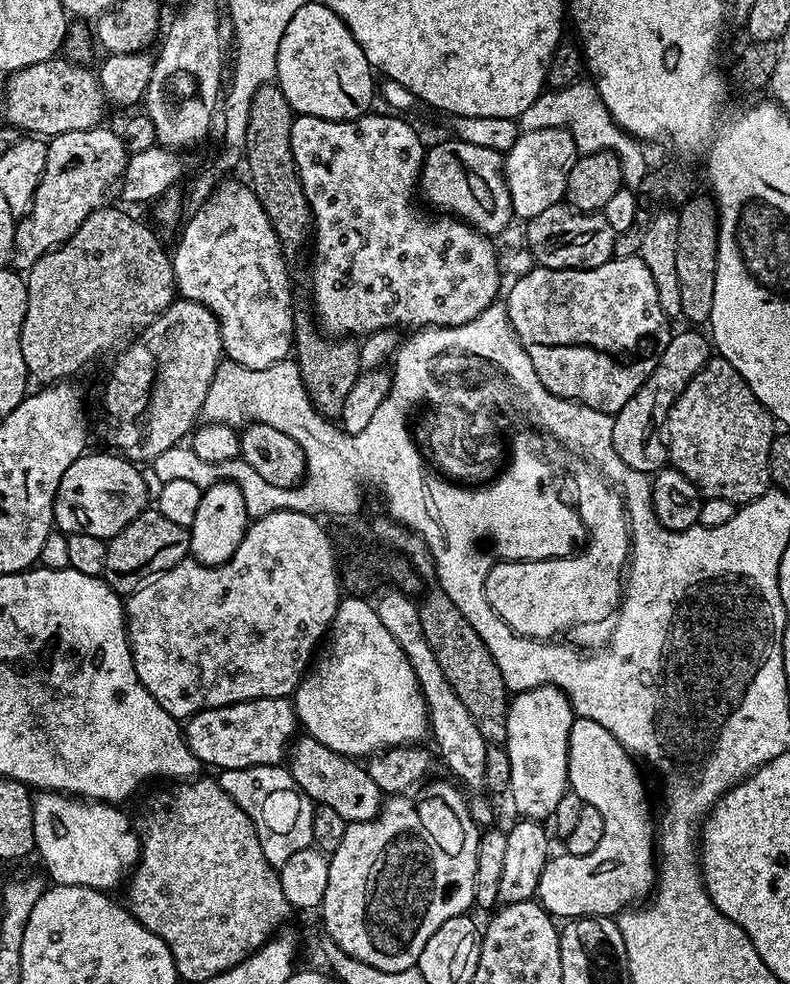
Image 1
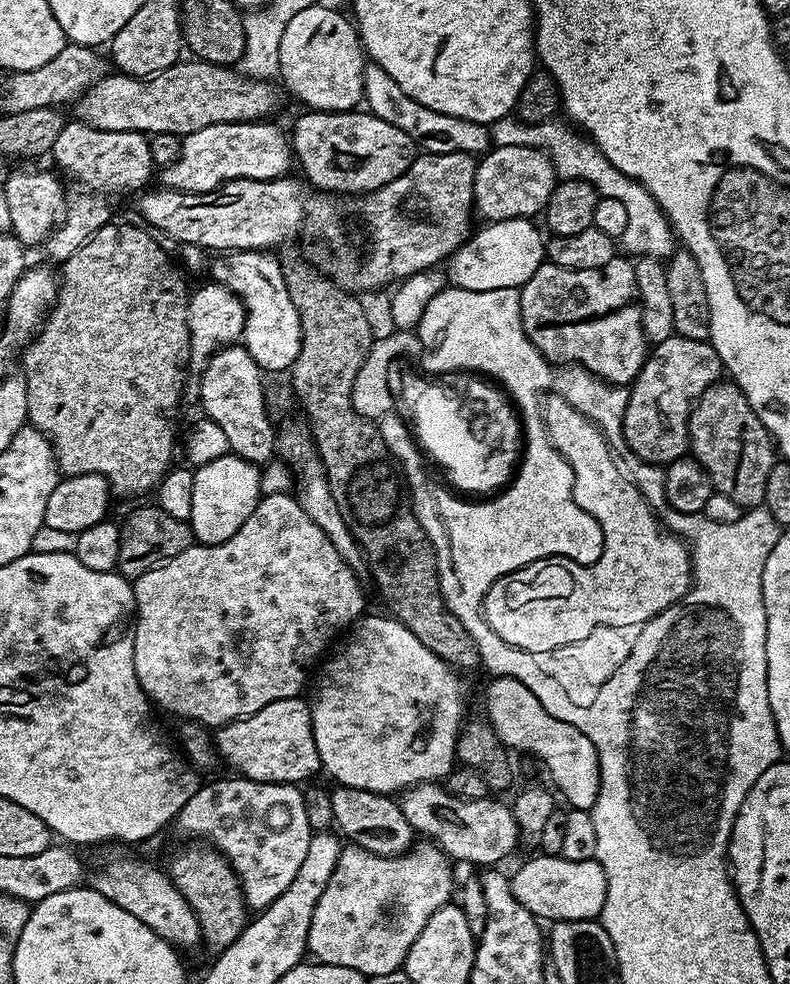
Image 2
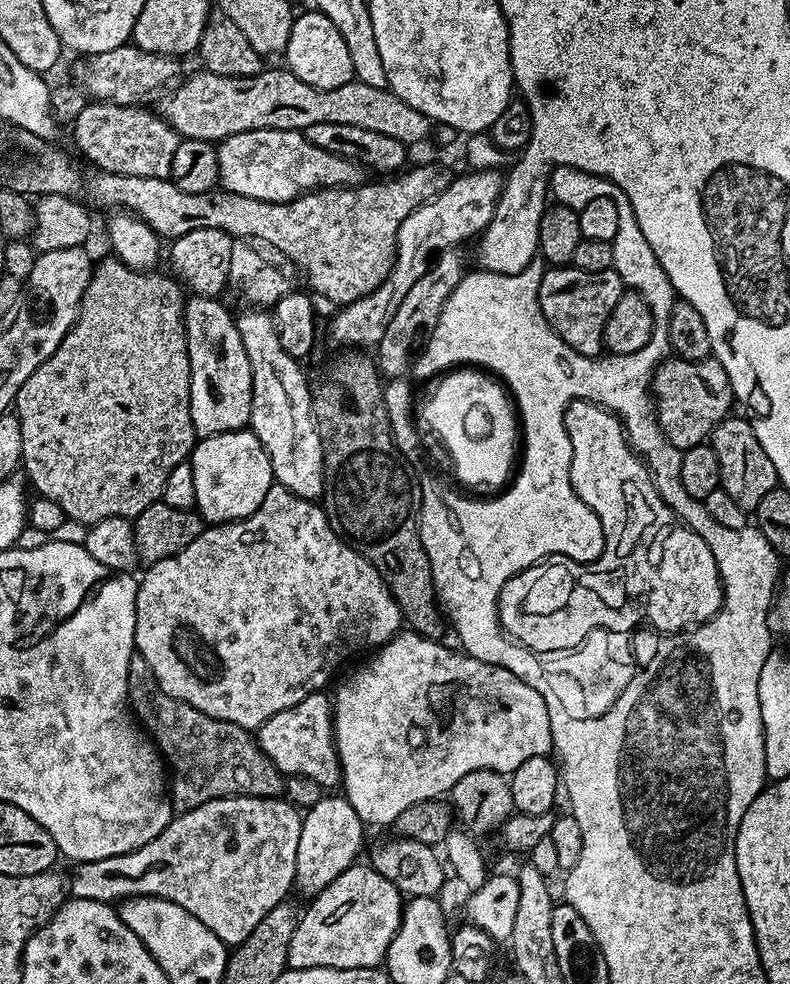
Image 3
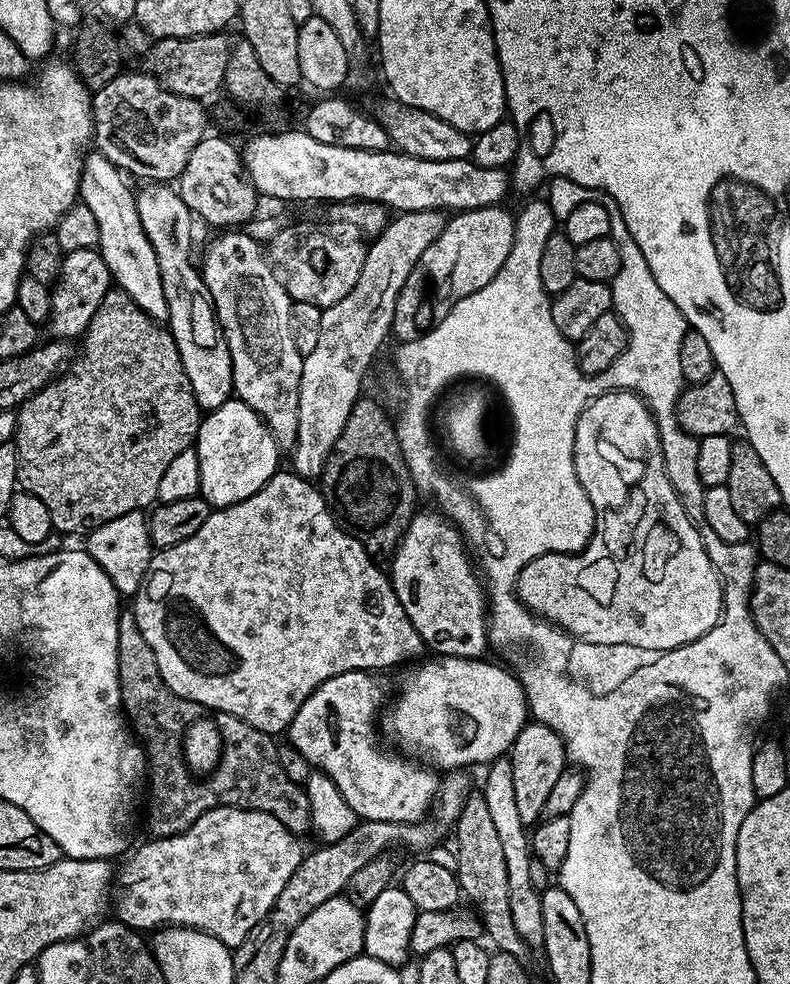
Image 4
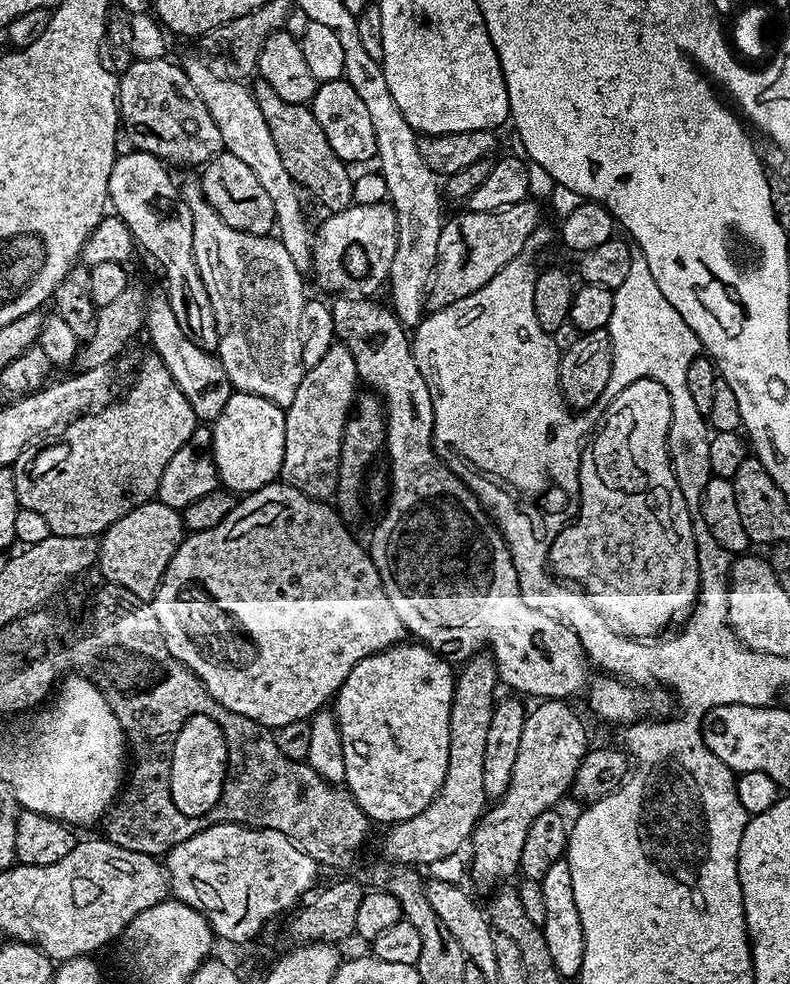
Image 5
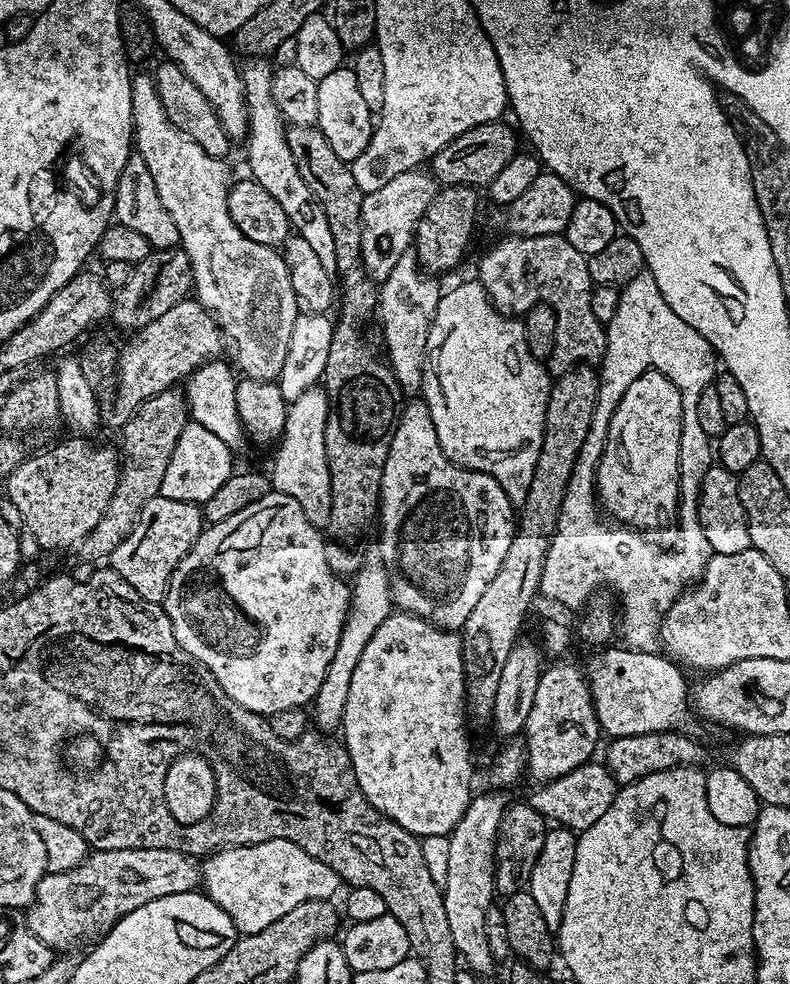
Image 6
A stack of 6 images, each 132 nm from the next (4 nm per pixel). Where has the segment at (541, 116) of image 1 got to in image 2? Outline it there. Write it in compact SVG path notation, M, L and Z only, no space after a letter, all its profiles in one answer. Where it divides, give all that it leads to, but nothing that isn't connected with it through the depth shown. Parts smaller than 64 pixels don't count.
M507 116L491 123L491 141L497 146L530 146L542 149L548 153L557 177L560 180L590 181L598 193L604 197L617 198L626 206L626 234L622 237L622 248L633 257L655 256L657 258L671 257L674 251L674 233L664 211L656 204L655 198L642 187L637 180L623 174L614 167L613 163L600 150L595 143L574 131L569 123L563 119L553 118L546 122L528 124L524 121Z

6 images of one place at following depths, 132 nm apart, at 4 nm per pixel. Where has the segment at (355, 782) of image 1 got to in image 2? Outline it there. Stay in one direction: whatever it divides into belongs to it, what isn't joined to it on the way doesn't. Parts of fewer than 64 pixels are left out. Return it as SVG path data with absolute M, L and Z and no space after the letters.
M343 786L333 787L331 794L334 802L335 827L345 837L348 835L353 845L370 850L379 856L400 856L411 849L414 843L412 827L410 822L406 822L406 814L402 814L399 803L391 795Z

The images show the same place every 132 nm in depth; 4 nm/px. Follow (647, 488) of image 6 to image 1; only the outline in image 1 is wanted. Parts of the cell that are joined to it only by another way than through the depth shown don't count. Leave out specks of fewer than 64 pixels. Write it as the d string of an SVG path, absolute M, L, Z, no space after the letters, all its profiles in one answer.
M580 472L576 476L579 511L584 514L604 512L601 516L594 517L592 524L590 520L591 539L587 541L588 553L585 556L548 560L501 560L486 574L484 589L490 606L498 614L498 618L502 618L502 622L506 622L506 626L513 628L520 636L528 636L532 632L536 632L536 636L544 636L544 632L556 632L556 628L564 628L564 624L598 622L598 618L609 618L620 607L616 600L616 572L621 572L630 559L628 514L624 511L624 502L615 487L603 476L592 472Z

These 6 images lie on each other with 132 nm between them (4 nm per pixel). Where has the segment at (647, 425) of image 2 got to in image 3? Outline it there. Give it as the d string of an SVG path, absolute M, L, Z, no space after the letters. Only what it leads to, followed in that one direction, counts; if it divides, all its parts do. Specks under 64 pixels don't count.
M666 358L656 365L652 376L652 398L662 434L681 450L705 443L724 417L733 411L732 383L724 367L715 358L682 360Z

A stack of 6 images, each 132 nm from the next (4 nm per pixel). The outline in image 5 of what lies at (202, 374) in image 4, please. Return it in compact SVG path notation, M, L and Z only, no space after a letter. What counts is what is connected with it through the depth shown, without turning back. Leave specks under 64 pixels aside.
M128 150L125 156L124 153L117 155L110 170L108 199L115 215L120 216L132 231L133 241L139 247L141 244L160 263L164 271L163 291L186 338L190 338L194 346L215 353L220 335L210 306L210 294L206 294L206 286L202 282L202 274L198 274L194 258L192 211L167 170L165 161L149 152Z

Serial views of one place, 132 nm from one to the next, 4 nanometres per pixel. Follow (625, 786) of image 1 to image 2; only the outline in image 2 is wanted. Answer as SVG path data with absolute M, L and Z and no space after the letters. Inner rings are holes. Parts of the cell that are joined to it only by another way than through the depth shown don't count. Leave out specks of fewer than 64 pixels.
M497 676L491 682L493 684L489 686L488 693L484 696L484 708L488 711L486 720L498 734L504 747L513 753L533 752L544 763L545 770L552 775L553 782L551 781L551 783L554 785L555 791L561 797L564 795L572 808L591 809L600 792L600 763L594 742L590 742L590 738L586 738L586 734L582 734L582 730L572 726L570 719L562 720L556 712L545 709L542 702L538 702L538 698L534 698L531 690L522 686L522 682L509 676ZM536 854L516 873L511 873L514 898L541 921L595 920L606 902L606 872L599 862L570 862L563 856Z

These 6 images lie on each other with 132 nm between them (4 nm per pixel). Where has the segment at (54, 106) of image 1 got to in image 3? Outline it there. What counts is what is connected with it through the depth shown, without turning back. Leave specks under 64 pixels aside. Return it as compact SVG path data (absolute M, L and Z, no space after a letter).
M268 66L253 76L223 76L199 71L189 80L181 79L158 107L159 115L185 140L219 142L227 136L250 130L273 128L299 132L322 122L334 122L342 126L362 126L362 130L374 130L374 134L390 134L390 138L413 146L422 143L428 131L430 136L434 128L433 121L425 113L414 110L414 106L393 89L368 86L355 78L346 82L346 86L334 86L334 90L318 90L284 66Z

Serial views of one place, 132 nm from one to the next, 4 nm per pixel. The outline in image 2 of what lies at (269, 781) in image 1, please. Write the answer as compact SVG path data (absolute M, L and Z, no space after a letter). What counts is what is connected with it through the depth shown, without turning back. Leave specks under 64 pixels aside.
M235 779L201 783L194 798L182 806L178 825L184 832L205 836L200 838L236 872L249 909L263 910L294 882L314 833L310 822L306 822L304 792L297 785Z

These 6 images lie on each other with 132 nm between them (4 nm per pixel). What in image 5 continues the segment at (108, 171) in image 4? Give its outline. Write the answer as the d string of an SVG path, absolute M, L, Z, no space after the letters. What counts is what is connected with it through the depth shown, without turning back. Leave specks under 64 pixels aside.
M163 291L147 297L144 306L144 328L148 340L152 343L151 351L156 353L160 360L170 370L174 382L178 382L178 390L190 402L197 421L211 422L218 414L222 414L222 406L232 396L234 391L226 370L220 365L219 359L213 353L202 350L186 338L182 326L178 326L178 318L174 318L174 310L170 310L170 302Z

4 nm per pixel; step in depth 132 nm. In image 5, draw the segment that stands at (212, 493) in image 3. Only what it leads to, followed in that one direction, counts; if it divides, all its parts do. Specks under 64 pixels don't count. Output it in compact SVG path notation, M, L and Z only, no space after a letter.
M233 391L222 414L211 421L210 451L219 483L233 494L256 492L280 475L282 450L286 450L285 409L258 394Z

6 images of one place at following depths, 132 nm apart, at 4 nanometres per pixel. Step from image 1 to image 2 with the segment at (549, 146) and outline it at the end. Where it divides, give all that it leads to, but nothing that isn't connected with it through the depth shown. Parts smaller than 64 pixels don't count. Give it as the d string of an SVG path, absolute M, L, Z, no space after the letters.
M500 146L479 157L474 174L474 212L481 221L536 218L550 202L558 177L548 153L530 146Z

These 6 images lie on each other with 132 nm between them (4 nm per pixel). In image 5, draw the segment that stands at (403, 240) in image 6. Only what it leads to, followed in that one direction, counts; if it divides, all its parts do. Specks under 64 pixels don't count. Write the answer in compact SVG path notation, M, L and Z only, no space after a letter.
M353 202L347 208L343 208L341 212L333 212L325 215L324 225L314 232L314 239L312 241L312 267L310 269L311 275L316 275L316 280L331 294L339 294L349 298L372 298L377 294L376 291L385 287L388 275L390 274L390 266L394 262L394 250L398 246L398 222L396 221L396 212L392 209L391 203L388 202Z

